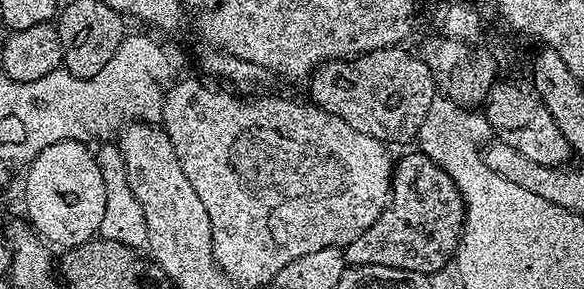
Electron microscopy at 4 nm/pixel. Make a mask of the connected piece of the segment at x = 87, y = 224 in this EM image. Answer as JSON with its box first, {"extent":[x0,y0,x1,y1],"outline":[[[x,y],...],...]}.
{"extent":[23,139,105,249],"outline":[[[74,139],[49,145],[26,168],[27,188],[23,191],[27,198],[26,218],[48,244],[59,249],[96,238],[101,217],[105,217],[105,177],[101,177],[95,151],[87,146],[86,142]]]}

